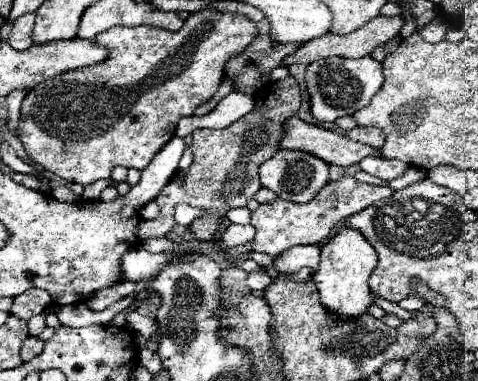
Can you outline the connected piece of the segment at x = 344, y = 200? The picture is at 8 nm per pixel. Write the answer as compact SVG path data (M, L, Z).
M344 176L334 182L326 182L322 190L316 194L306 204L296 204L288 202L282 198L276 198L270 204L260 204L252 212L252 226L256 228L256 236L252 242L252 248L256 252L268 254L268 256L278 256L280 252L296 246L296 244L320 244L320 240L328 238L332 228L342 220L348 218L362 208L370 206L372 202L378 202L382 198L388 198L392 190L388 186L374 186L374 184L364 184L358 182L352 176Z

